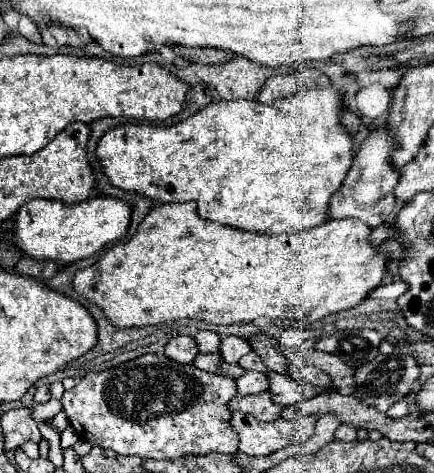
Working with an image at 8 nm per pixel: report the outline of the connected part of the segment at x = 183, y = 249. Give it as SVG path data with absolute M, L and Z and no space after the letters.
M195 202L153 206L125 244L111 246L93 266L75 274L75 292L95 302L117 328L141 328L183 318L205 320L217 326L245 324L257 318L315 322L357 306L379 286L387 272L387 256L369 244L371 228L359 220L327 220L317 228L295 234L267 236L203 220L195 208Z

